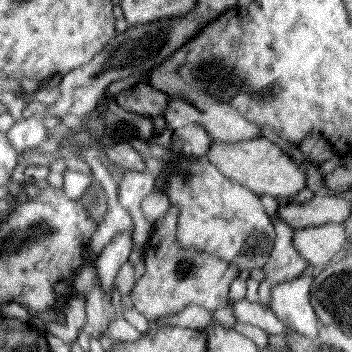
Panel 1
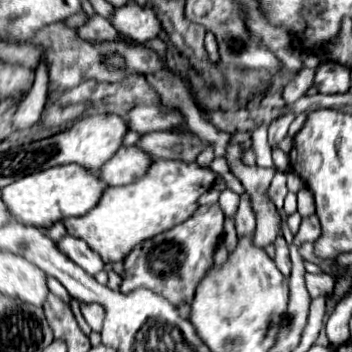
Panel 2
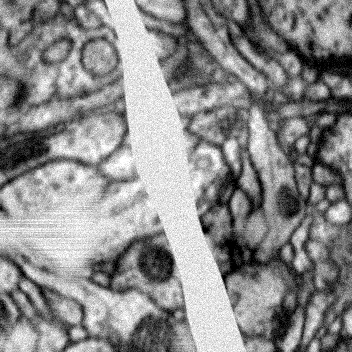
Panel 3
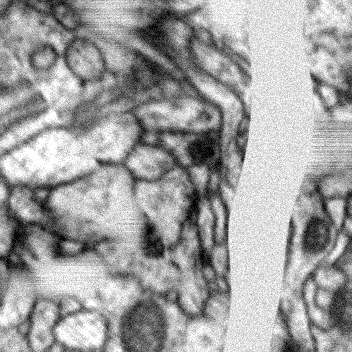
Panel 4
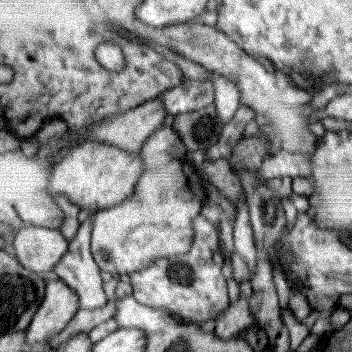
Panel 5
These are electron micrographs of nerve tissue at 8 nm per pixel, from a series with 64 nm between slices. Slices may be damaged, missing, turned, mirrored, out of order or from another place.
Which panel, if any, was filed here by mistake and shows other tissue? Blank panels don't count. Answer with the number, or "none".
none

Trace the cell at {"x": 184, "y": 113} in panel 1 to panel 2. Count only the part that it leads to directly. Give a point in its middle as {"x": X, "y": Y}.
{"x": 95, "y": 141}

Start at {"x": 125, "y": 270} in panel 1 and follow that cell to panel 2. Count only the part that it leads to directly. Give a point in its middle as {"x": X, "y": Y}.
{"x": 245, "y": 220}

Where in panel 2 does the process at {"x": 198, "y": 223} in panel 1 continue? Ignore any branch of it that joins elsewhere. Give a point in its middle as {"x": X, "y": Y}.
{"x": 161, "y": 202}

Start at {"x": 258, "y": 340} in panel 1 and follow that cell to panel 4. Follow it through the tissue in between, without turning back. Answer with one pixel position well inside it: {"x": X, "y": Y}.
{"x": 68, "y": 305}

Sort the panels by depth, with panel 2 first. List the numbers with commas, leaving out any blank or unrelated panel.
2, 3, 4, 5, 1

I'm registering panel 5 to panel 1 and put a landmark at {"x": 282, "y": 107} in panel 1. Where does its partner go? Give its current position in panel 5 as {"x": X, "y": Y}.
{"x": 85, "y": 108}

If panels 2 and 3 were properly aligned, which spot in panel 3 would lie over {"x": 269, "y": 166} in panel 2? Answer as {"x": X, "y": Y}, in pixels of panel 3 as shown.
{"x": 291, "y": 156}

